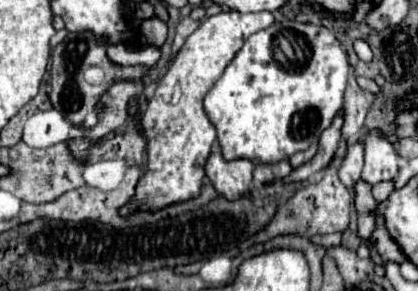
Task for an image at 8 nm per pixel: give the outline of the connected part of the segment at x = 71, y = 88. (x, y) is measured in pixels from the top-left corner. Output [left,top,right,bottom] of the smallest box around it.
[51,32,141,126]

